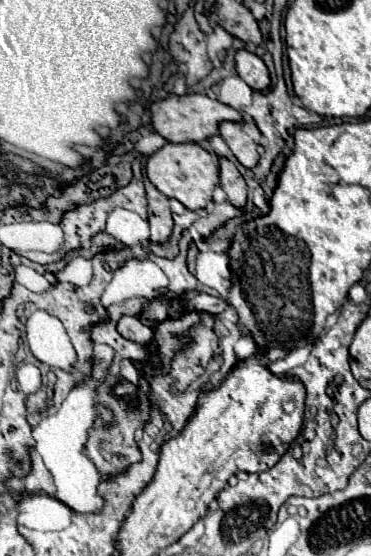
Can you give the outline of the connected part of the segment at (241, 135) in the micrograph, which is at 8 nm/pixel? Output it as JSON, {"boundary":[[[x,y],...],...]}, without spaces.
{"boundary":[[[243,120],[243,122],[223,122],[219,124],[219,132],[231,152],[237,156],[237,160],[245,168],[253,168],[259,160],[257,146],[263,134],[255,126],[253,120]]]}

